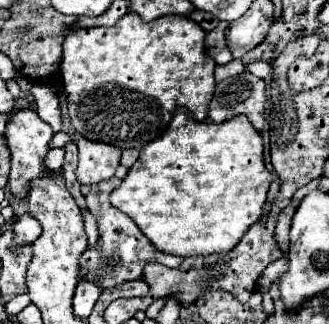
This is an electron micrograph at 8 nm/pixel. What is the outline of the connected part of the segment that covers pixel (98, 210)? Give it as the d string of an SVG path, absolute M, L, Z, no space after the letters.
M112 177L110 181L102 181L98 185L90 187L90 193L86 195L86 203L88 203L88 211L96 217L98 221L98 229L100 229L100 241L96 243L94 249L86 249L80 261L80 275L82 277L90 277L92 281L98 281L104 289L106 285L106 273L110 273L110 285L118 285L124 281L132 281L132 279L140 279L142 277L142 269L148 261L158 261L166 267L176 267L182 263L180 255L170 255L170 253L162 253L158 249L154 249L154 245L150 245L150 241L142 235L142 231L136 227L136 223L132 219L128 219L120 209L112 207L108 197L110 193L122 183L122 179Z

